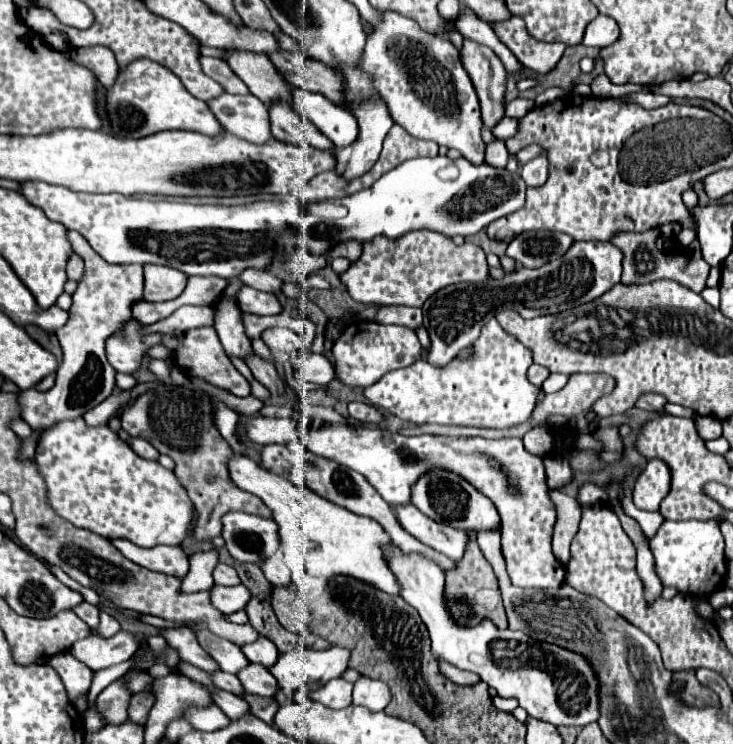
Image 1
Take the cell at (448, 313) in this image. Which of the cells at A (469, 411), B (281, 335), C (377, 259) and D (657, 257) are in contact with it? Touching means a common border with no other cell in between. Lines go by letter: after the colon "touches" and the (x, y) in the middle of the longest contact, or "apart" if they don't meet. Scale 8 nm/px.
A: touches (435, 364)
B: apart
C: touches (453, 284)
D: touches (623, 257)

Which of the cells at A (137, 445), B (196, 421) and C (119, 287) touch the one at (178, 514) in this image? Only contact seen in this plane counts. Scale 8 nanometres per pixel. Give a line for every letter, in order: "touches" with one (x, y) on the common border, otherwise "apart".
A: touches (139, 454)
B: touches (187, 495)
C: touches (60, 422)

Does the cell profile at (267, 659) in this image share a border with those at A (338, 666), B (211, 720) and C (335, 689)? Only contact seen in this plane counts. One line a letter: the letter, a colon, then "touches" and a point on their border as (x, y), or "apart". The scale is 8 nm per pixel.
A: touches (275, 662)
B: apart
C: apart

